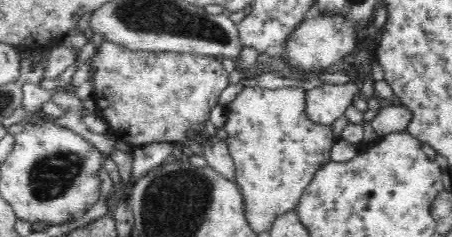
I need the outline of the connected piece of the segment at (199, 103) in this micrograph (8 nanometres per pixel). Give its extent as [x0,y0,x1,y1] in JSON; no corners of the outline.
[91,41,228,155]

